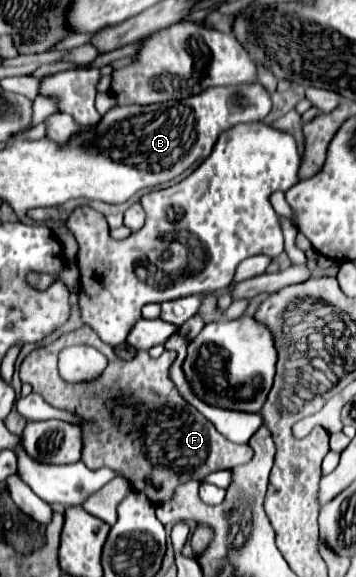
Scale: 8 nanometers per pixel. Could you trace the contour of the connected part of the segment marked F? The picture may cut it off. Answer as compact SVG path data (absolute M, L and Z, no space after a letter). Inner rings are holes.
M80 327L72 333L62 335L54 343L32 351L20 365L20 381L32 385L32 393L38 393L40 397L44 397L44 401L48 405L64 409L64 411L72 411L74 415L78 415L82 419L82 423L80 423L82 461L88 469L100 469L102 465L110 467L120 477L130 481L132 489L144 493L154 505L160 505L164 501L174 499L176 487L180 483L186 483L192 479L198 483L204 483L204 477L214 471L232 469L236 465L242 465L240 449L244 449L244 463L248 463L252 459L252 449L248 445L236 445L236 443L228 441L226 437L222 437L216 431L216 427L212 427L212 423L208 423L208 419L204 419L200 415L200 411L196 411L196 407L192 407L176 391L176 385L170 381L170 367L172 367L174 359L176 359L176 351L164 351L158 359L152 359L146 351L136 351L134 359L130 359L130 361L120 359L114 353L114 347L104 343L92 331L92 327ZM70 345L96 345L96 349L108 357L108 367L104 369L104 373L92 381L66 383L56 369L56 361L58 361L58 353Z

